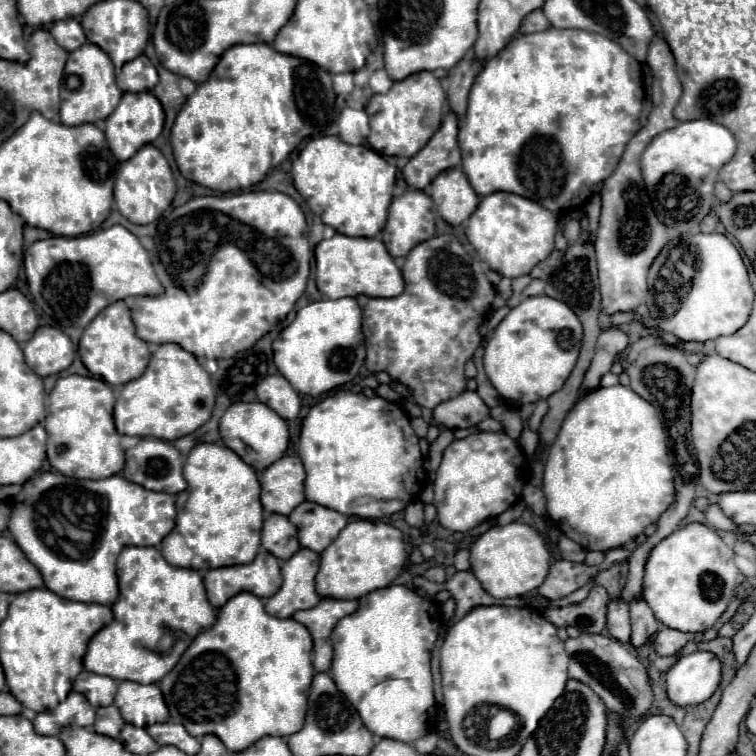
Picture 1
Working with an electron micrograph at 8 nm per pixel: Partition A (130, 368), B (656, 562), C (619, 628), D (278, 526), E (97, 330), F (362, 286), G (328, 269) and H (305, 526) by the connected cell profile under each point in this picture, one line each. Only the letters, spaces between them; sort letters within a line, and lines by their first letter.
A E
B
C
D
F G
H

